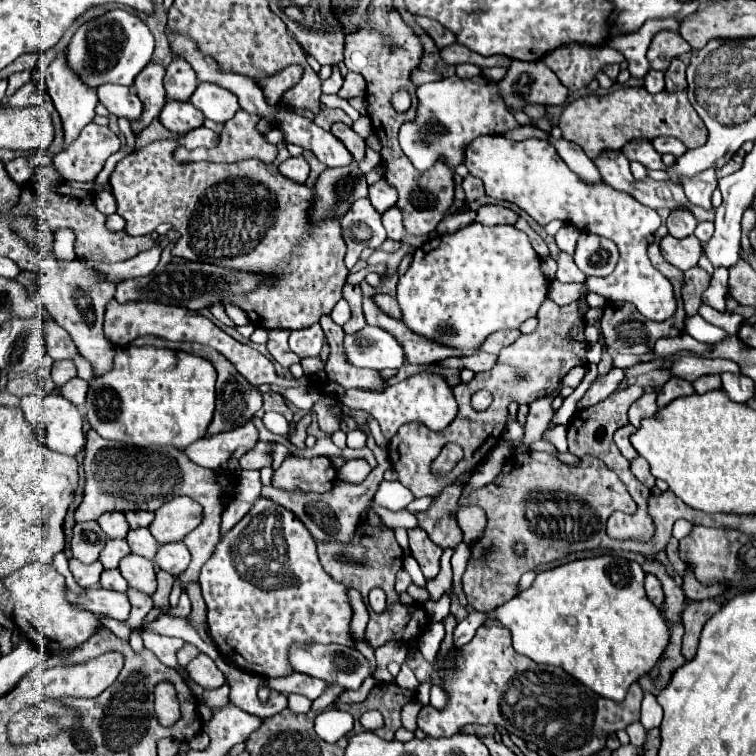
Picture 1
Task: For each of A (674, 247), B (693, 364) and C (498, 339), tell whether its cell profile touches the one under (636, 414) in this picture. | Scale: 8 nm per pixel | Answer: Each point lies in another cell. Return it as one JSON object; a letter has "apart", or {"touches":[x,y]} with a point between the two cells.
{"A":"apart","B":"apart","C":"apart"}

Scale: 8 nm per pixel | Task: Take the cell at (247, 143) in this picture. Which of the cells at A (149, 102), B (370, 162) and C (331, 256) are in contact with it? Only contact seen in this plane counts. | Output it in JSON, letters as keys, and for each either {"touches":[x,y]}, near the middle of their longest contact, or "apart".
{"A":"apart","B":"apart","C":{"touches":[214,161]}}

